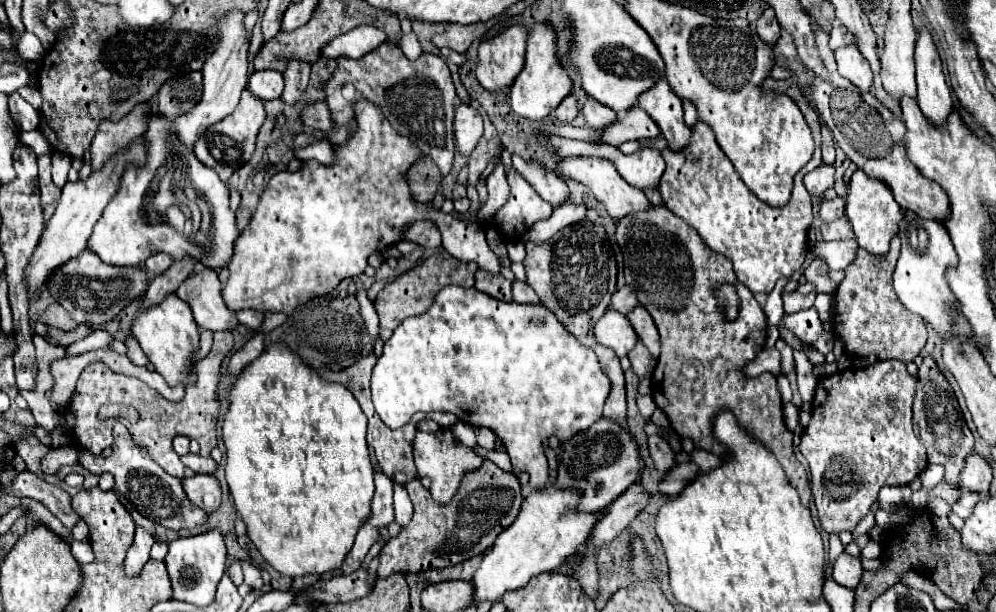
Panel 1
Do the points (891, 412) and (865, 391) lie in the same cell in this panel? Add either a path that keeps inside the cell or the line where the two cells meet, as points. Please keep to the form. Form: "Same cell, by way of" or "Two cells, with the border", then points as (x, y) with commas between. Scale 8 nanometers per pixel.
Same cell, by way of (876, 402)

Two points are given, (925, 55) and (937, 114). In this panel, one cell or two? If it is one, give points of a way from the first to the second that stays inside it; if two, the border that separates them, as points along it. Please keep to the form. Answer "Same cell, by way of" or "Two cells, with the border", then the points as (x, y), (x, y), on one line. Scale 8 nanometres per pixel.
Same cell, by way of (930, 88)

